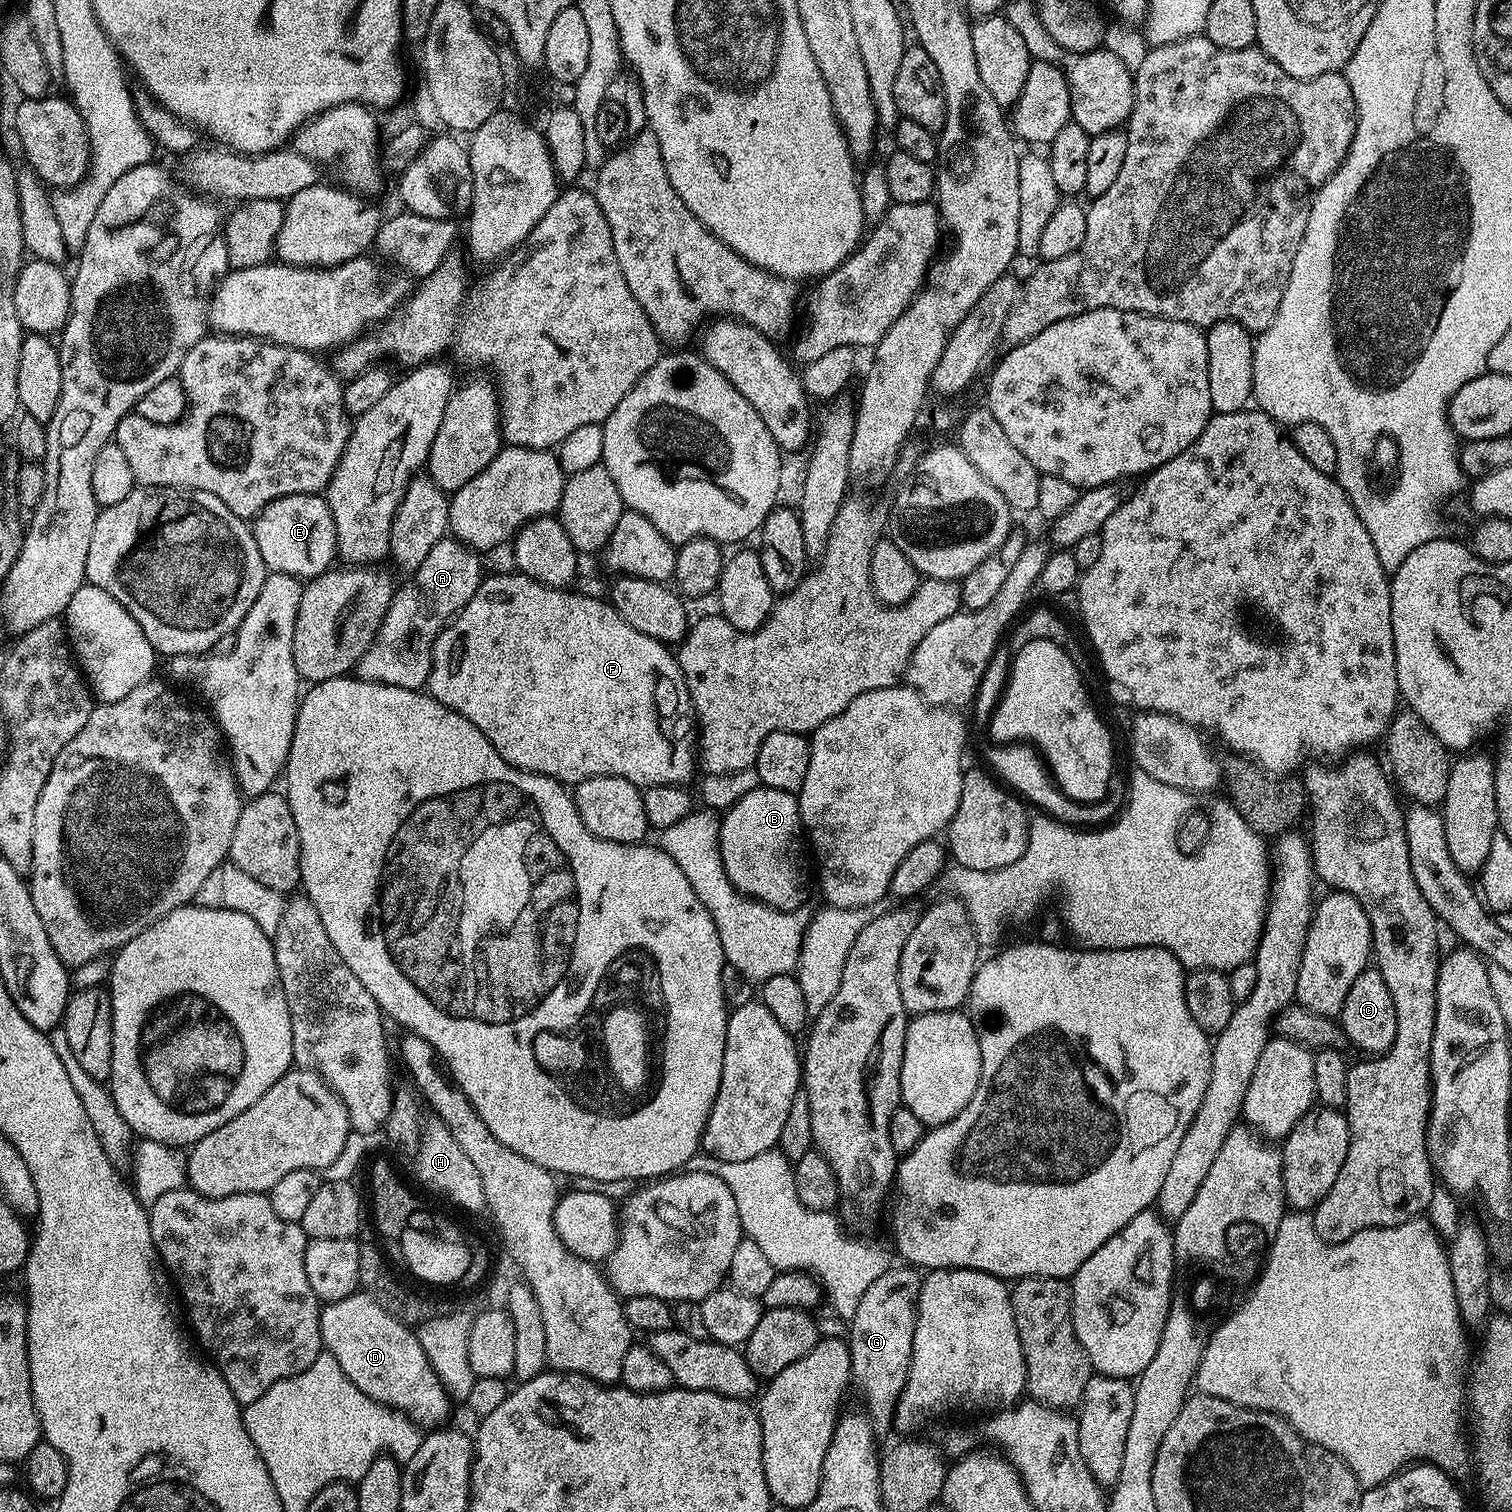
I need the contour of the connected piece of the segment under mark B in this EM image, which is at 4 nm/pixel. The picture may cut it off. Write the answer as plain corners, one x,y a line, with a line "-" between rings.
759,786
744,794
721,817
719,850
727,876
744,895
783,912
807,903
810,862
800,803
793,793

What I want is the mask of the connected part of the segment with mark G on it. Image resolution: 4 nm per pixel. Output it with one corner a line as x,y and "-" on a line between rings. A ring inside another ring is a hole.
894,1266
886,1270
886,1274
877,1278
866,1289
866,1294
862,1294
858,1310
854,1310
854,1318
847,1325
852,1380
855,1387
856,1384
860,1387
860,1396
864,1399
863,1411
878,1434
893,1431
896,1404
908,1381
921,1279
921,1273
912,1266

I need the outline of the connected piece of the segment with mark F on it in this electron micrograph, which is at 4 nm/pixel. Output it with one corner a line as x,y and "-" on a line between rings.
515,570
504,572
501,576
485,575
474,596
466,602
451,623
441,630
433,642
432,665
426,688
439,704
446,705
450,710
474,722
474,726
478,726
478,730
486,734
490,746
498,750
498,754
511,768
548,776
565,786
575,786
595,776
626,778
626,782
634,782
641,790
663,784
684,786
698,772
698,725
692,699
675,655
654,638
634,630
634,626
620,617
618,610
614,610
607,599
595,600
581,596
575,590
551,588
542,582
534,582
529,576

